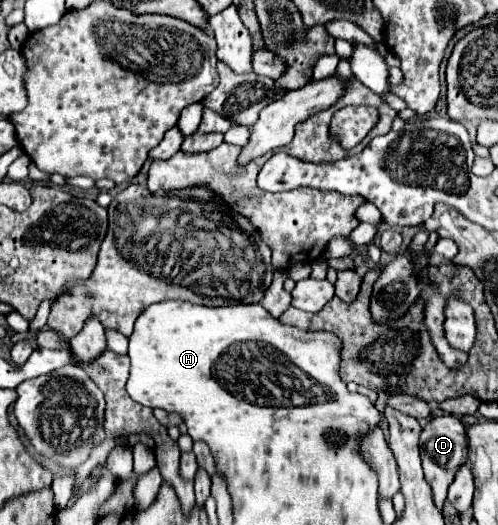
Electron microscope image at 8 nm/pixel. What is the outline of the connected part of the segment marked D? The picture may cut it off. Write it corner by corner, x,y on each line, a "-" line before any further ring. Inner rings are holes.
453,415
433,417
427,427
421,433
421,459
423,459
423,471
425,479
433,489
433,497
439,497
437,509
443,509
445,497
447,497
447,485
453,481
457,469
467,463
469,459
469,439
467,439
467,425
461,423
-
437,473
437,475
435,475

